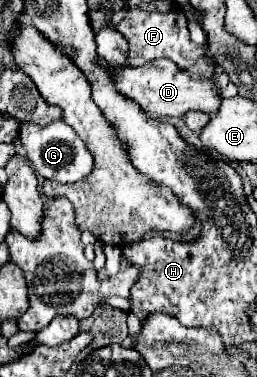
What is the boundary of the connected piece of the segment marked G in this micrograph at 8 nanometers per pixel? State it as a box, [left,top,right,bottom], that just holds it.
[20,122,94,184]

